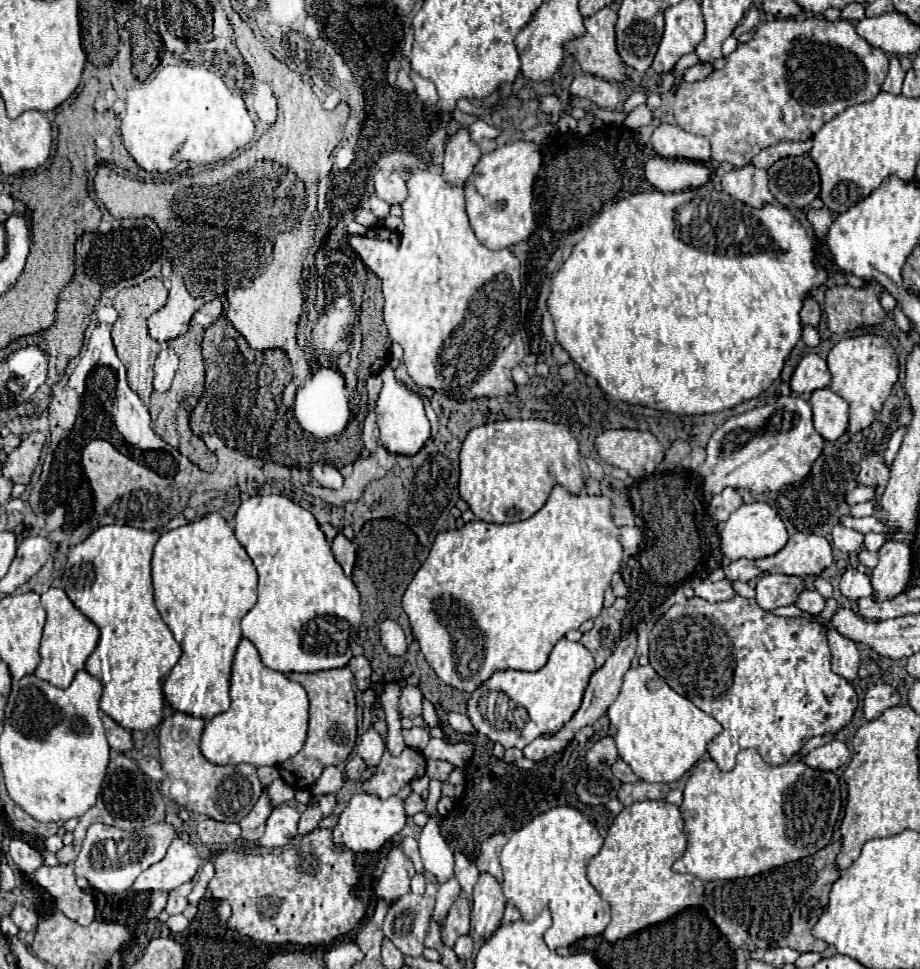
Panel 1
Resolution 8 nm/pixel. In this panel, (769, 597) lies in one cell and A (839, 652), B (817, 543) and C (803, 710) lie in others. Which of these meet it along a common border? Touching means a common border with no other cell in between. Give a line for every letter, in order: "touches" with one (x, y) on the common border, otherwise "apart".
A: apart
B: touches (784, 574)
C: touches (760, 606)

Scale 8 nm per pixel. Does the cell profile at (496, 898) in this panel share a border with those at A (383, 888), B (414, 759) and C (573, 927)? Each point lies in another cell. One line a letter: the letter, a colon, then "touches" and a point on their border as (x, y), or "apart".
A: apart
B: apart
C: touches (503, 892)

